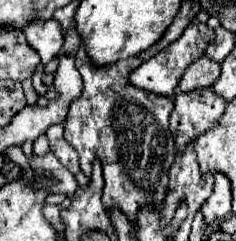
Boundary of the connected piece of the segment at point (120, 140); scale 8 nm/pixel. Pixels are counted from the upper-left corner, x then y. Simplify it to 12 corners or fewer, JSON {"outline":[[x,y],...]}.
{"outline":[[140,56],[92,66],[64,138],[130,224],[162,206],[174,100],[130,86]]}

